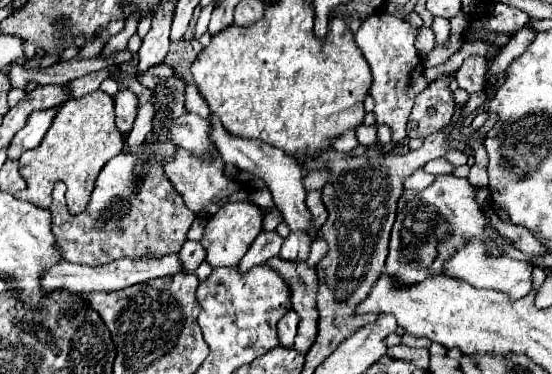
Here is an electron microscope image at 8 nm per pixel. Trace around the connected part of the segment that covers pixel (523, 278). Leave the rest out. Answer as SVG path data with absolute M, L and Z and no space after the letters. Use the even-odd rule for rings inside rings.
M468 242L468 246L460 248L452 260L448 260L448 276L462 280L462 272L464 272L464 280L476 288L492 288L492 290L500 290L510 294L512 298L524 298L532 292L532 264L528 262L520 262L514 258L488 258L488 254L484 254L484 246L480 246L478 242Z

